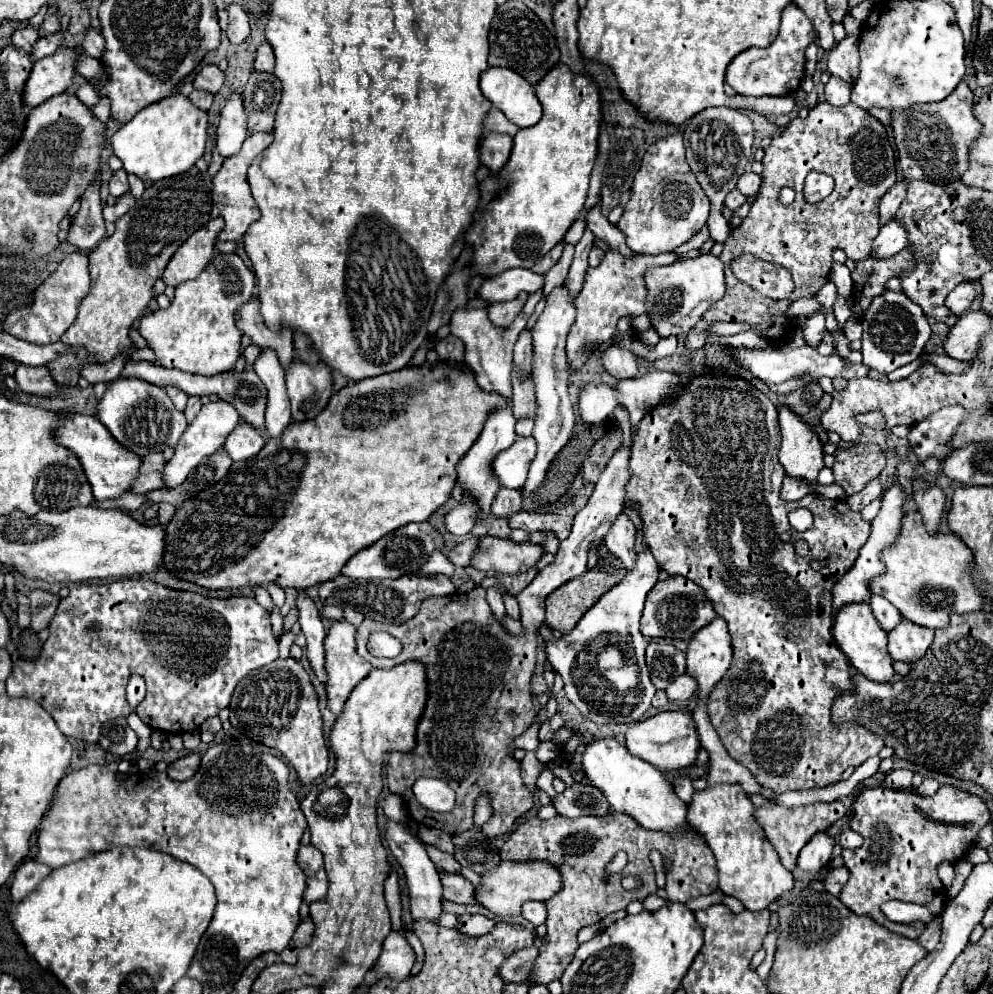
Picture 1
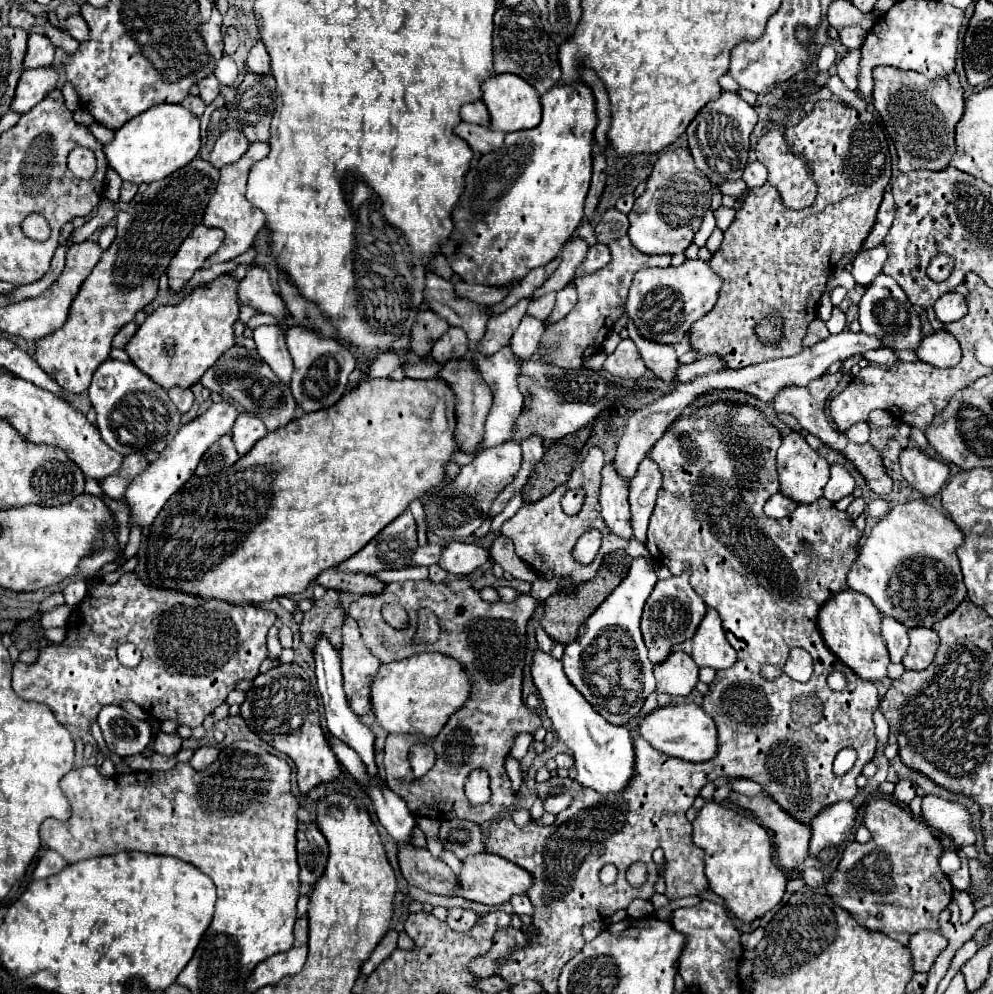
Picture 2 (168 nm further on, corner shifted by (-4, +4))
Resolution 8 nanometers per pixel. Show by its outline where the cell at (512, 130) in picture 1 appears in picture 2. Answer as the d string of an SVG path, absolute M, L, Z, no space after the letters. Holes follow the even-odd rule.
M481 100L463 104L463 108L459 112L461 112L461 120L463 122L471 122L471 124L479 124L479 126L489 126L489 112L487 112L487 108L485 108L485 104Z

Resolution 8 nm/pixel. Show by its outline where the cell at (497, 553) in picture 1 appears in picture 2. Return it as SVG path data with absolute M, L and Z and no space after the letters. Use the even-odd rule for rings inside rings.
M451 542L443 546L439 566L453 576L467 576L475 568L483 566L485 560L489 560L489 550L477 546L477 544L465 544L465 542Z

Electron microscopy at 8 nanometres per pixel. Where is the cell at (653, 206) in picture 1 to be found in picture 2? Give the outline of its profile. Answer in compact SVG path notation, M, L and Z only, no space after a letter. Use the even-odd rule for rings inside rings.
M671 148L657 160L647 190L637 198L629 212L629 238L645 254L679 254L685 252L699 230L705 212L711 206L711 182L703 176L683 148Z

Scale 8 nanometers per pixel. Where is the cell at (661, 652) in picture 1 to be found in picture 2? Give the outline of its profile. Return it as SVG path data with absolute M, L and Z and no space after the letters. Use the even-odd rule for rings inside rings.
M673 652L667 662L655 666L653 670L657 686L657 694L669 694L669 696L687 696L695 684L699 682L699 668L693 662L693 658L685 652Z

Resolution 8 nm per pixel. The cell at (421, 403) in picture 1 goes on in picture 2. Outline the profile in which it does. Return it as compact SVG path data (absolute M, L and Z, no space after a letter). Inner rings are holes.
M403 378L399 382L395 380L361 380L351 392L347 392L337 404L331 408L323 408L319 412L309 412L299 416L299 420L291 420L287 426L277 428L275 432L269 432L247 456L241 456L231 468L223 468L223 472L207 474L207 476L193 476L167 504L163 506L163 512L155 518L151 524L149 536L147 536L147 574L149 584L157 588L169 588L177 592L185 592L191 596L199 596L203 600L223 600L235 606L249 604L249 602L269 602L279 596L293 596L301 594L323 570L335 568L337 564L351 558L355 552L359 552L377 532L387 526L391 520L395 520L403 510L409 508L413 498L425 496L425 492L431 486L437 486L445 476L445 464L449 462L451 454L457 452L457 444L453 438L455 432L455 396L447 382L441 378L435 380L411 380Z

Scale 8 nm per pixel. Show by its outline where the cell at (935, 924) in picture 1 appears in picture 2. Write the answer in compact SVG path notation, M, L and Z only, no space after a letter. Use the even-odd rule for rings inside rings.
M921 930L911 936L907 948L911 952L913 972L929 972L935 958L939 956L939 952L947 948L947 938L939 932Z

